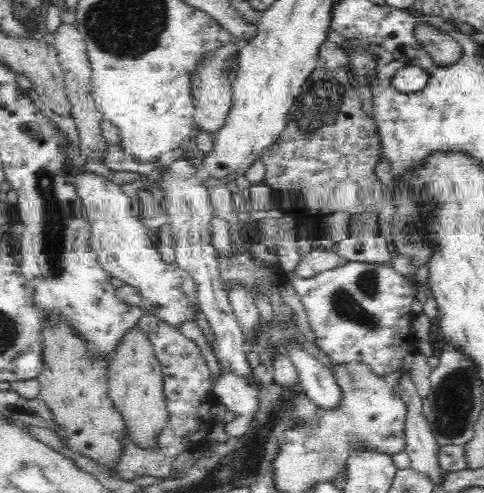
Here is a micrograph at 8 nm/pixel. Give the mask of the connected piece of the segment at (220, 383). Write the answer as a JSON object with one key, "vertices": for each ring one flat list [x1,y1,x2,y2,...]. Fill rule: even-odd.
{"vertices":[[220,370,220,375,212,389,216,396,215,402,224,404,228,411,236,414,232,424,226,424,227,435,234,439,242,439,244,435,247,436,250,428,256,422,259,388,248,385,242,377,238,377,230,371]]}

